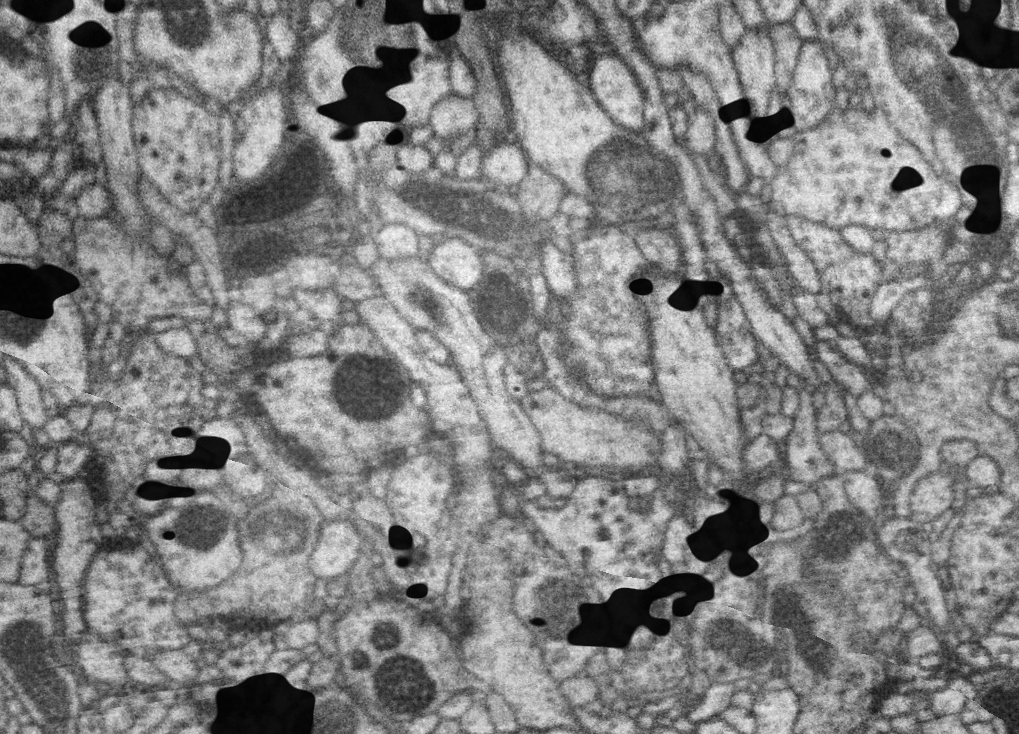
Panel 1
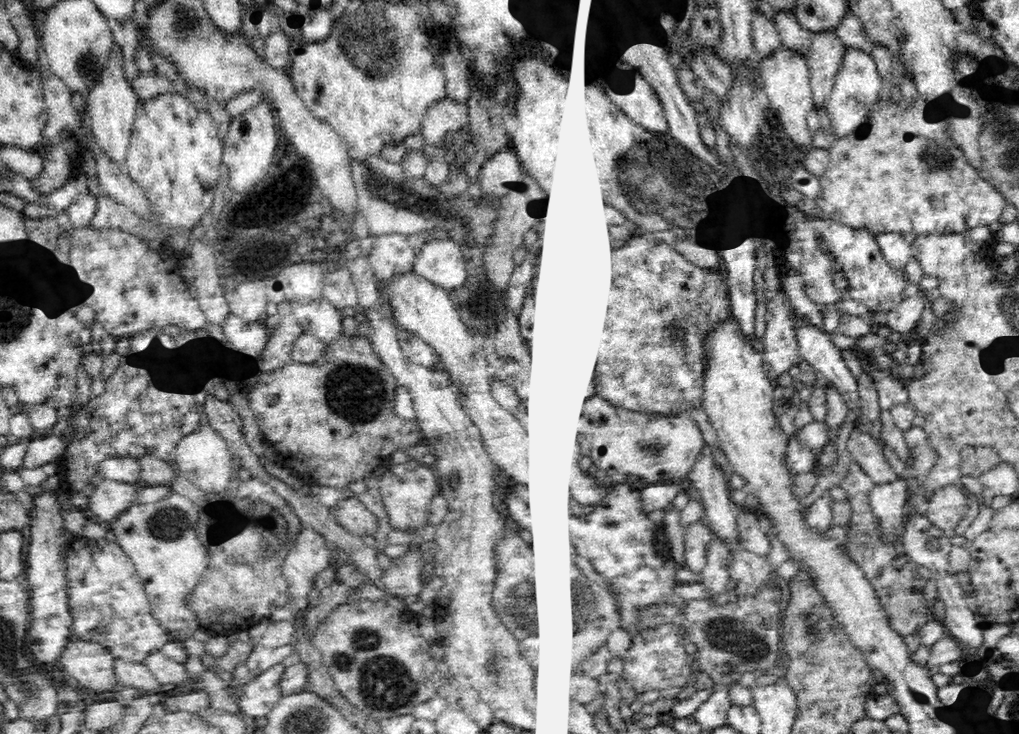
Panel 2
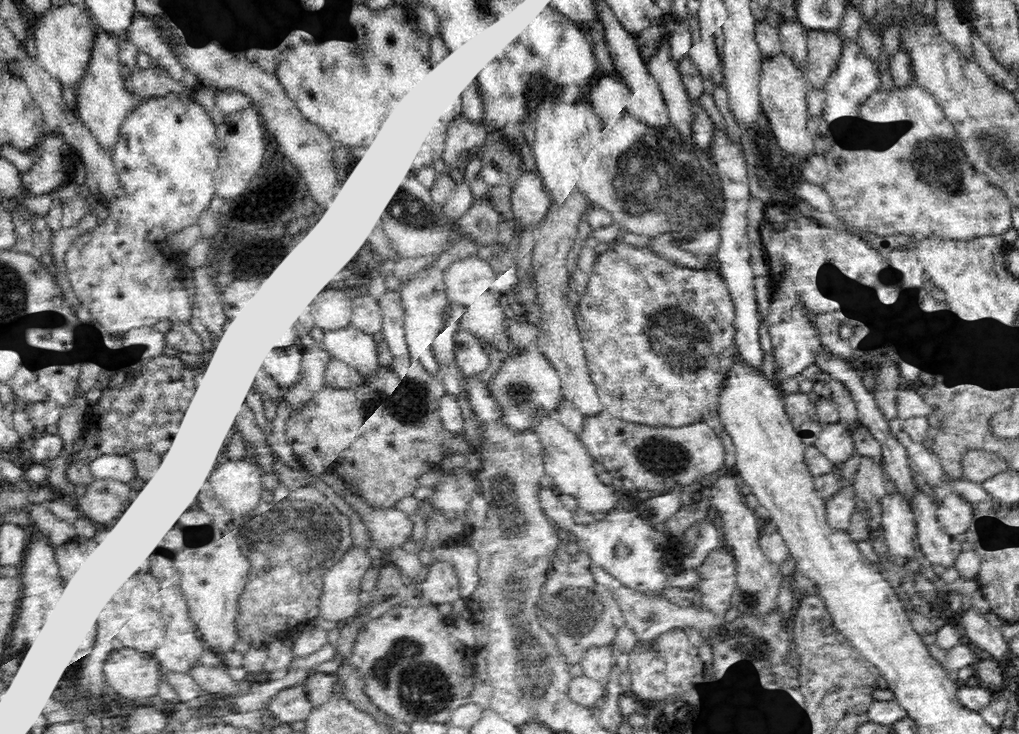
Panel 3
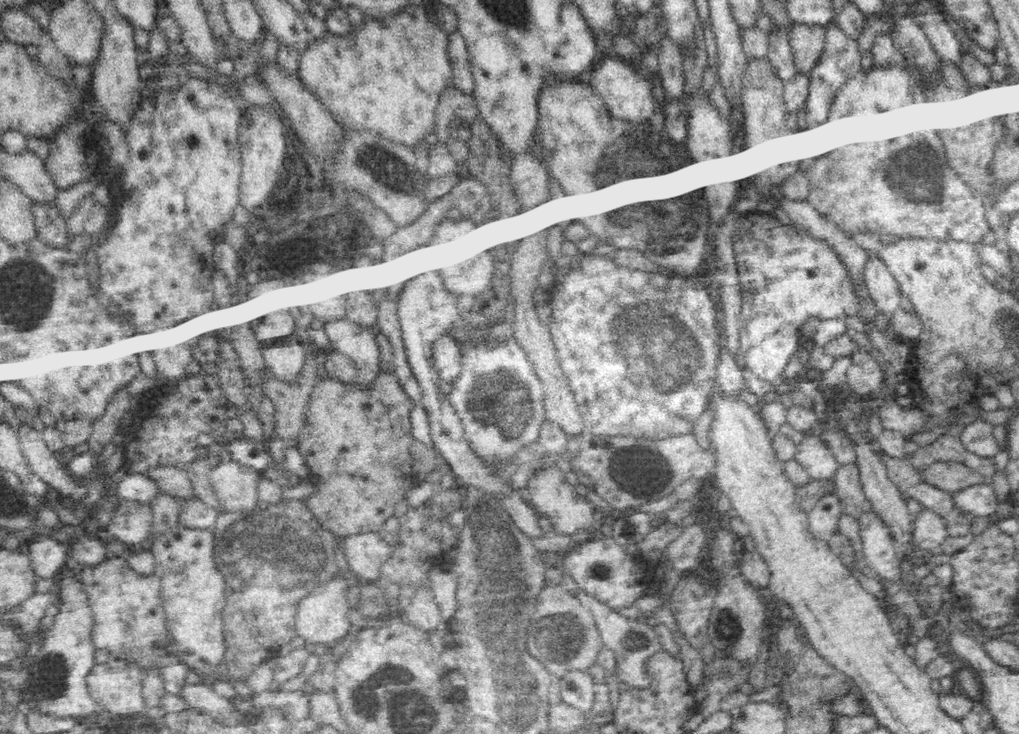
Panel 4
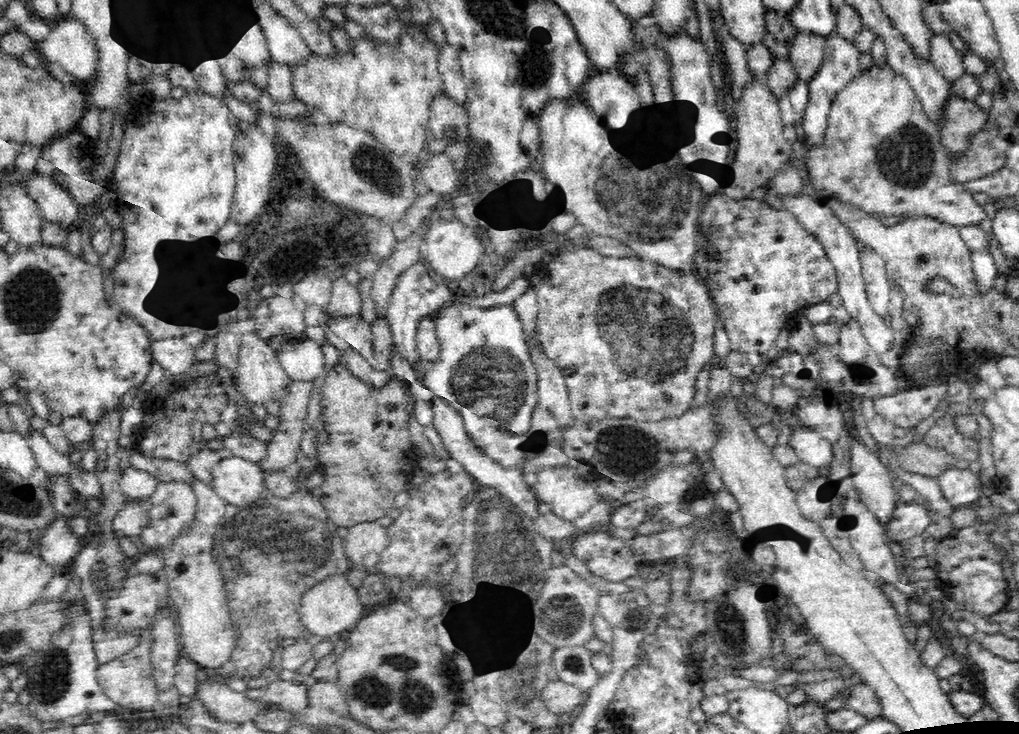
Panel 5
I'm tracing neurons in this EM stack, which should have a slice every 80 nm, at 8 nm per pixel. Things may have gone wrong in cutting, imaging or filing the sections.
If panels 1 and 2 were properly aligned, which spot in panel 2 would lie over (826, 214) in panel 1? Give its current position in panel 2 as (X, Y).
(863, 219)

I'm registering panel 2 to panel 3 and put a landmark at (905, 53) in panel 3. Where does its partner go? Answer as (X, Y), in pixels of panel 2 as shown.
(918, 55)

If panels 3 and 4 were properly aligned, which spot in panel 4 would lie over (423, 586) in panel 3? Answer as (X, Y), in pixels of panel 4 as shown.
(405, 605)

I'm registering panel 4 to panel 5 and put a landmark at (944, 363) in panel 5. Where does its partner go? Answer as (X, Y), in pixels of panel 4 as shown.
(957, 381)

